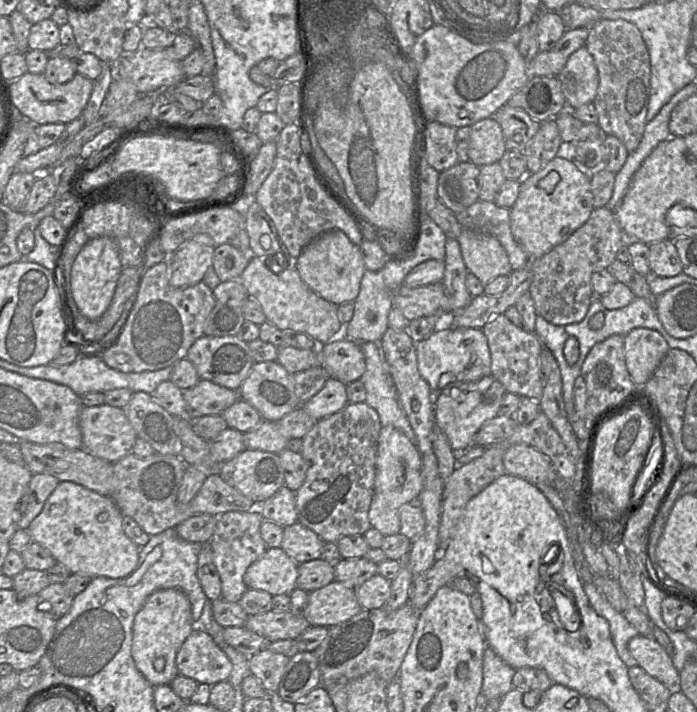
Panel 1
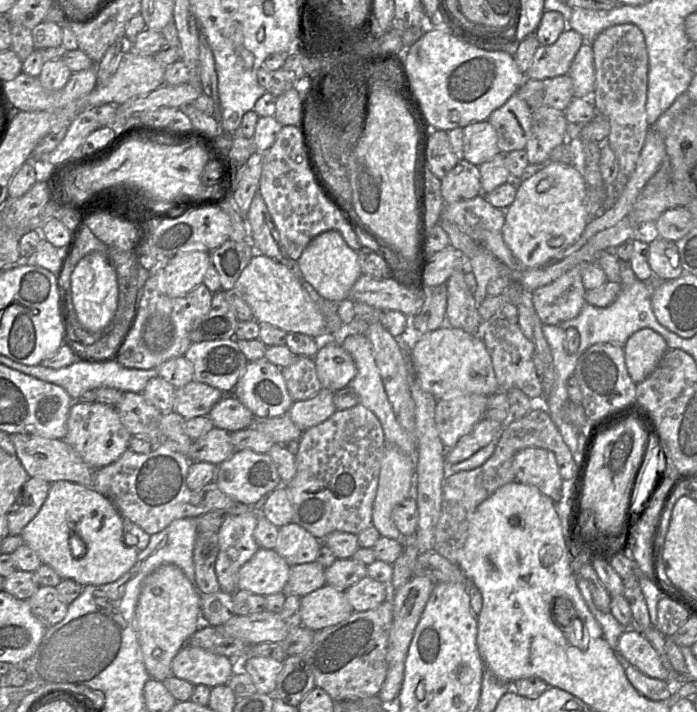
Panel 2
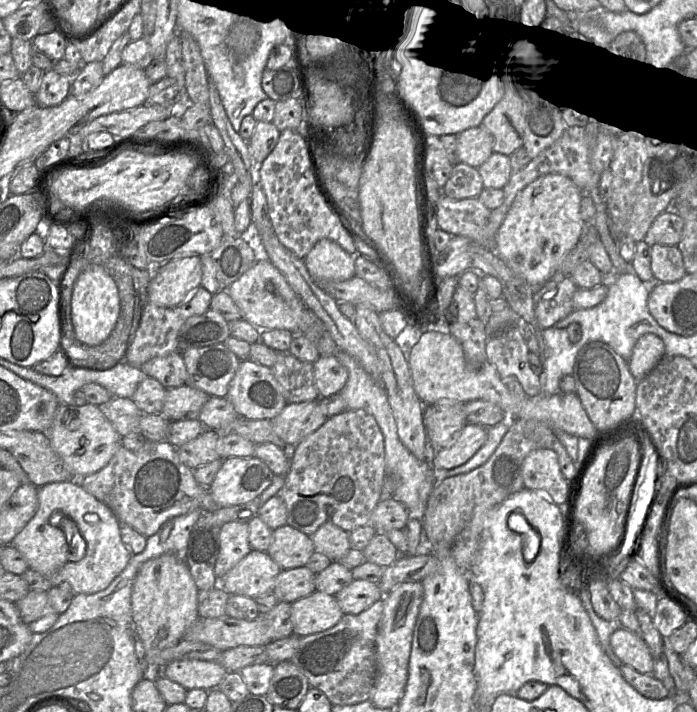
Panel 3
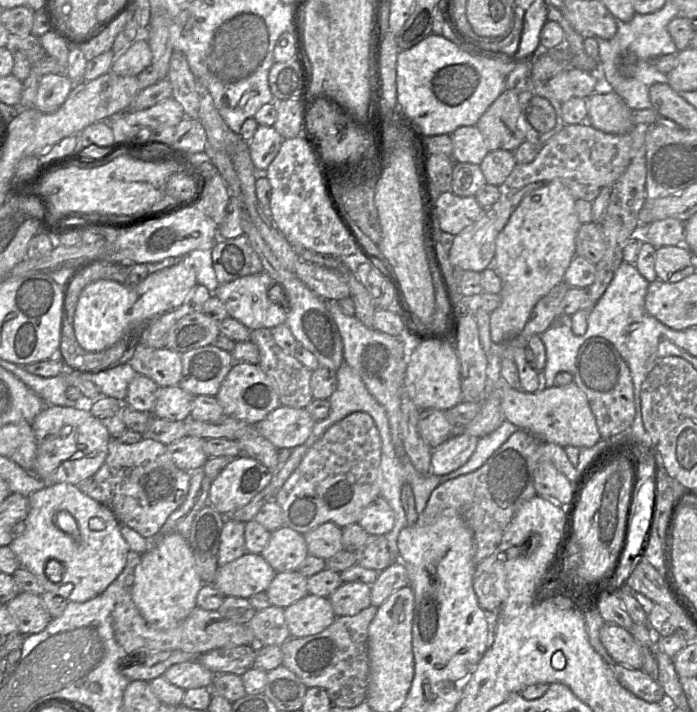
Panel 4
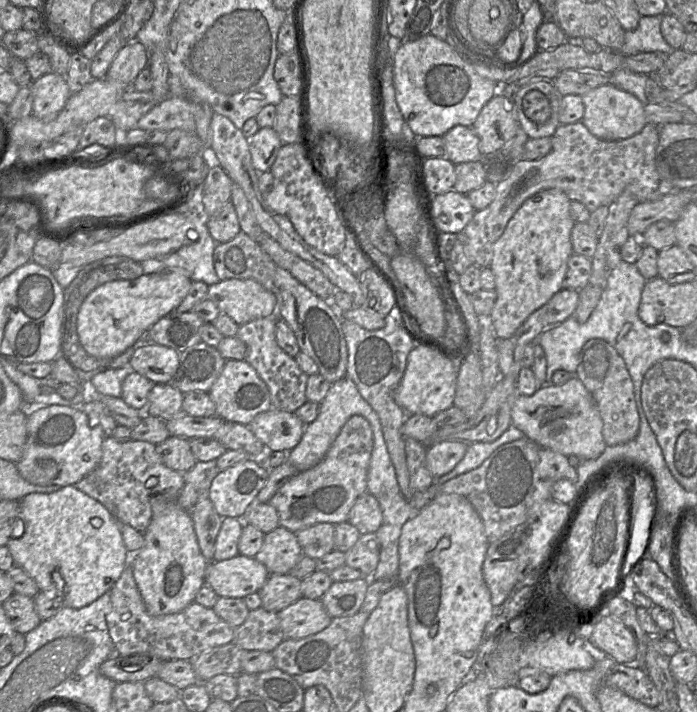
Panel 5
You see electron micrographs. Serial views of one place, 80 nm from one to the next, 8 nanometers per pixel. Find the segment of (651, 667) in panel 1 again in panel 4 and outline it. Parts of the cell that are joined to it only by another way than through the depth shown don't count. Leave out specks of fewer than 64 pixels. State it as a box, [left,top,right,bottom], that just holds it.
[599,622,643,669]

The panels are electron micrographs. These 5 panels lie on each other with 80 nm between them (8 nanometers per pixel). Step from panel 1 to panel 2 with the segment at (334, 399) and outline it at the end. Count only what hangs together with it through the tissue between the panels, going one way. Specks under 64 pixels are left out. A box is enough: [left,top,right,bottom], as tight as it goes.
[285,388,336,431]

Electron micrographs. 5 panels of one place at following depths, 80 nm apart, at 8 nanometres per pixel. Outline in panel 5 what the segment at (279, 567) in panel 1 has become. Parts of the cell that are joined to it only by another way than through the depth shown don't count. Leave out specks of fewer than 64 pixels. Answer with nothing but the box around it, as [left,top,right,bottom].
[205,554,269,598]

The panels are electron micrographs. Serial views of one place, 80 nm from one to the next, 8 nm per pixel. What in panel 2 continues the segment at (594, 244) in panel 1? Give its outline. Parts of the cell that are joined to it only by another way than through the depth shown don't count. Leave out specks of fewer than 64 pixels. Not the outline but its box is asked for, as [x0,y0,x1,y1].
[532,263,588,325]

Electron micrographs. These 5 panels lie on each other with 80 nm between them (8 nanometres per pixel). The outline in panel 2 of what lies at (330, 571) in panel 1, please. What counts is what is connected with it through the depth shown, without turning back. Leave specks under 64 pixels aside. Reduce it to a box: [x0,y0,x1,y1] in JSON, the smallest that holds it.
[280,561,325,597]

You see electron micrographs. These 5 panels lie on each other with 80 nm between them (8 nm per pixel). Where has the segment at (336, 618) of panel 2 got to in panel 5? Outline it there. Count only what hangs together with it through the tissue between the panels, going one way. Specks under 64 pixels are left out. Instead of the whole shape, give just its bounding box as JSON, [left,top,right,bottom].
[276,597,332,639]

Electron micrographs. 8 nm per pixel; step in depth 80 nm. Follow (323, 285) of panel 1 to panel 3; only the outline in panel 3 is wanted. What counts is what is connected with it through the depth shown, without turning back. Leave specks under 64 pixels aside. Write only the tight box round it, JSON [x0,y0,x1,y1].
[304,238,355,283]

